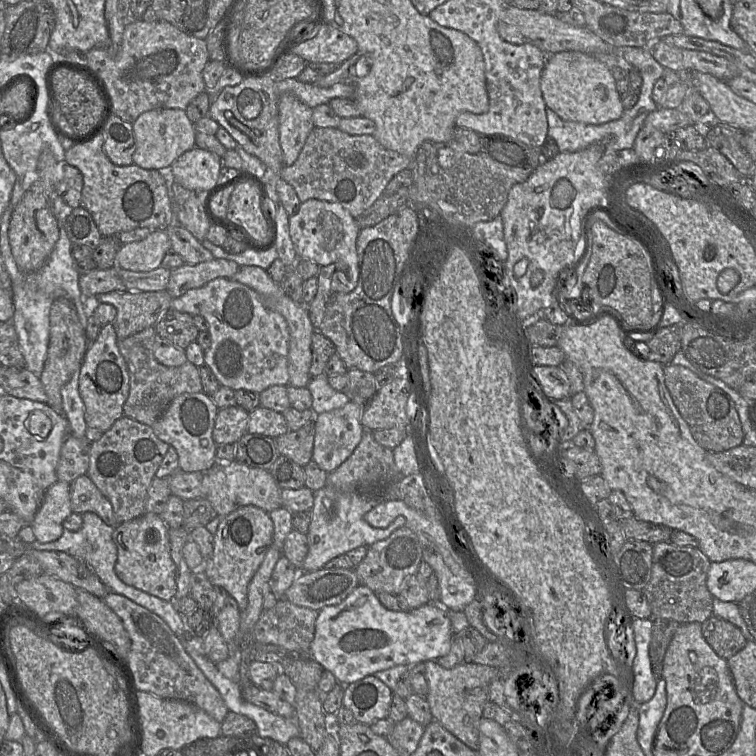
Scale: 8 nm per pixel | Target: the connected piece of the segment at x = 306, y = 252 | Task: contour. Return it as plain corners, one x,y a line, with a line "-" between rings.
318,199
301,203
298,213
289,217
289,232
299,259
307,259
318,266
334,264
336,271
331,278
331,287
340,293
353,291
359,279
356,241
360,232
356,219
340,204

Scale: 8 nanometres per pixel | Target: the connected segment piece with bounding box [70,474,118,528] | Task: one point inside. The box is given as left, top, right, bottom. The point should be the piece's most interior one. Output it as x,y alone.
85,497

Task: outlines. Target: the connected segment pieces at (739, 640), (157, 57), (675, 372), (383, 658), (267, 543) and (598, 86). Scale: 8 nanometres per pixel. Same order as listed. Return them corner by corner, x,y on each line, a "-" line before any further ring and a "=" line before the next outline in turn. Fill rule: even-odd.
715,615
705,620
701,628
707,643
723,659
729,659
738,653
747,643
737,626
=
154,17
128,19
124,28
122,45
116,56
111,57
107,46
94,47
86,53
87,64
105,88
110,104
110,113
125,122
133,123
146,111
168,108
185,110
197,95
206,91
202,71
210,60
205,39
185,34
172,24
=
664,365
664,377
675,406
703,449
722,452
743,444
744,429
736,405
727,393
681,365
=
358,585
341,603
319,610
314,639
310,645
310,657
324,670
330,671
339,684
349,685
397,665
412,666
429,660
436,661
449,653
452,635
449,613
438,603
429,602
408,611
391,611
381,604
374,591
=
253,505
241,506
221,518
214,536
213,553
201,568
214,587
221,587
238,604
240,612
247,607
248,585
273,543
274,525
269,513
=
580,51
547,54
540,89
546,106
565,121
599,125
619,119
625,110
610,69
595,56

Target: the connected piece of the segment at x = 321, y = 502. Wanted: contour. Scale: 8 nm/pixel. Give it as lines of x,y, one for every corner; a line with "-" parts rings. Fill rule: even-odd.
326,486
315,491
311,522
307,532
309,550
303,561
301,572
322,569
335,557
346,554
359,546
369,547
375,542
386,539
398,528
404,527
406,522
404,516
398,516
386,528
374,528
365,521
364,515
386,500
382,491
384,487
373,489
372,492
340,492

